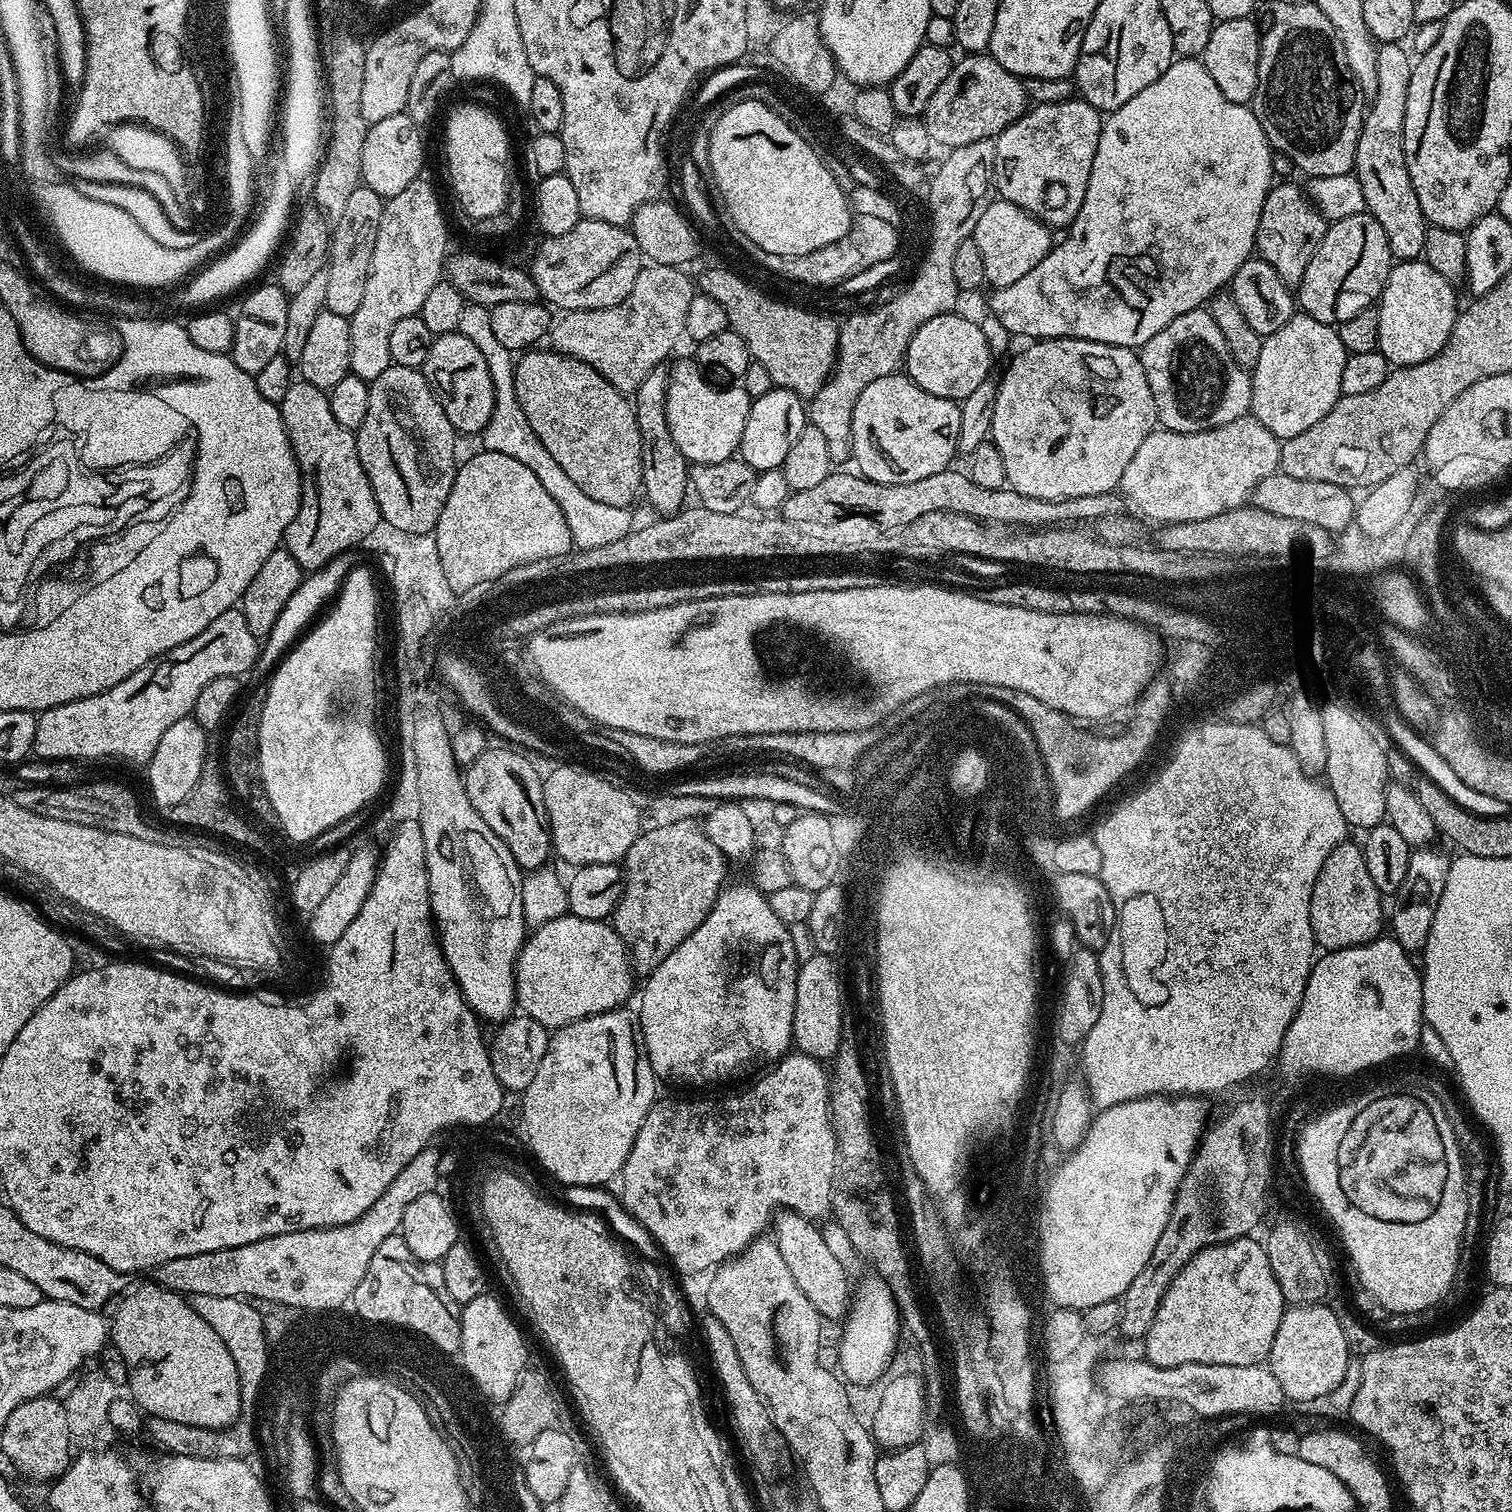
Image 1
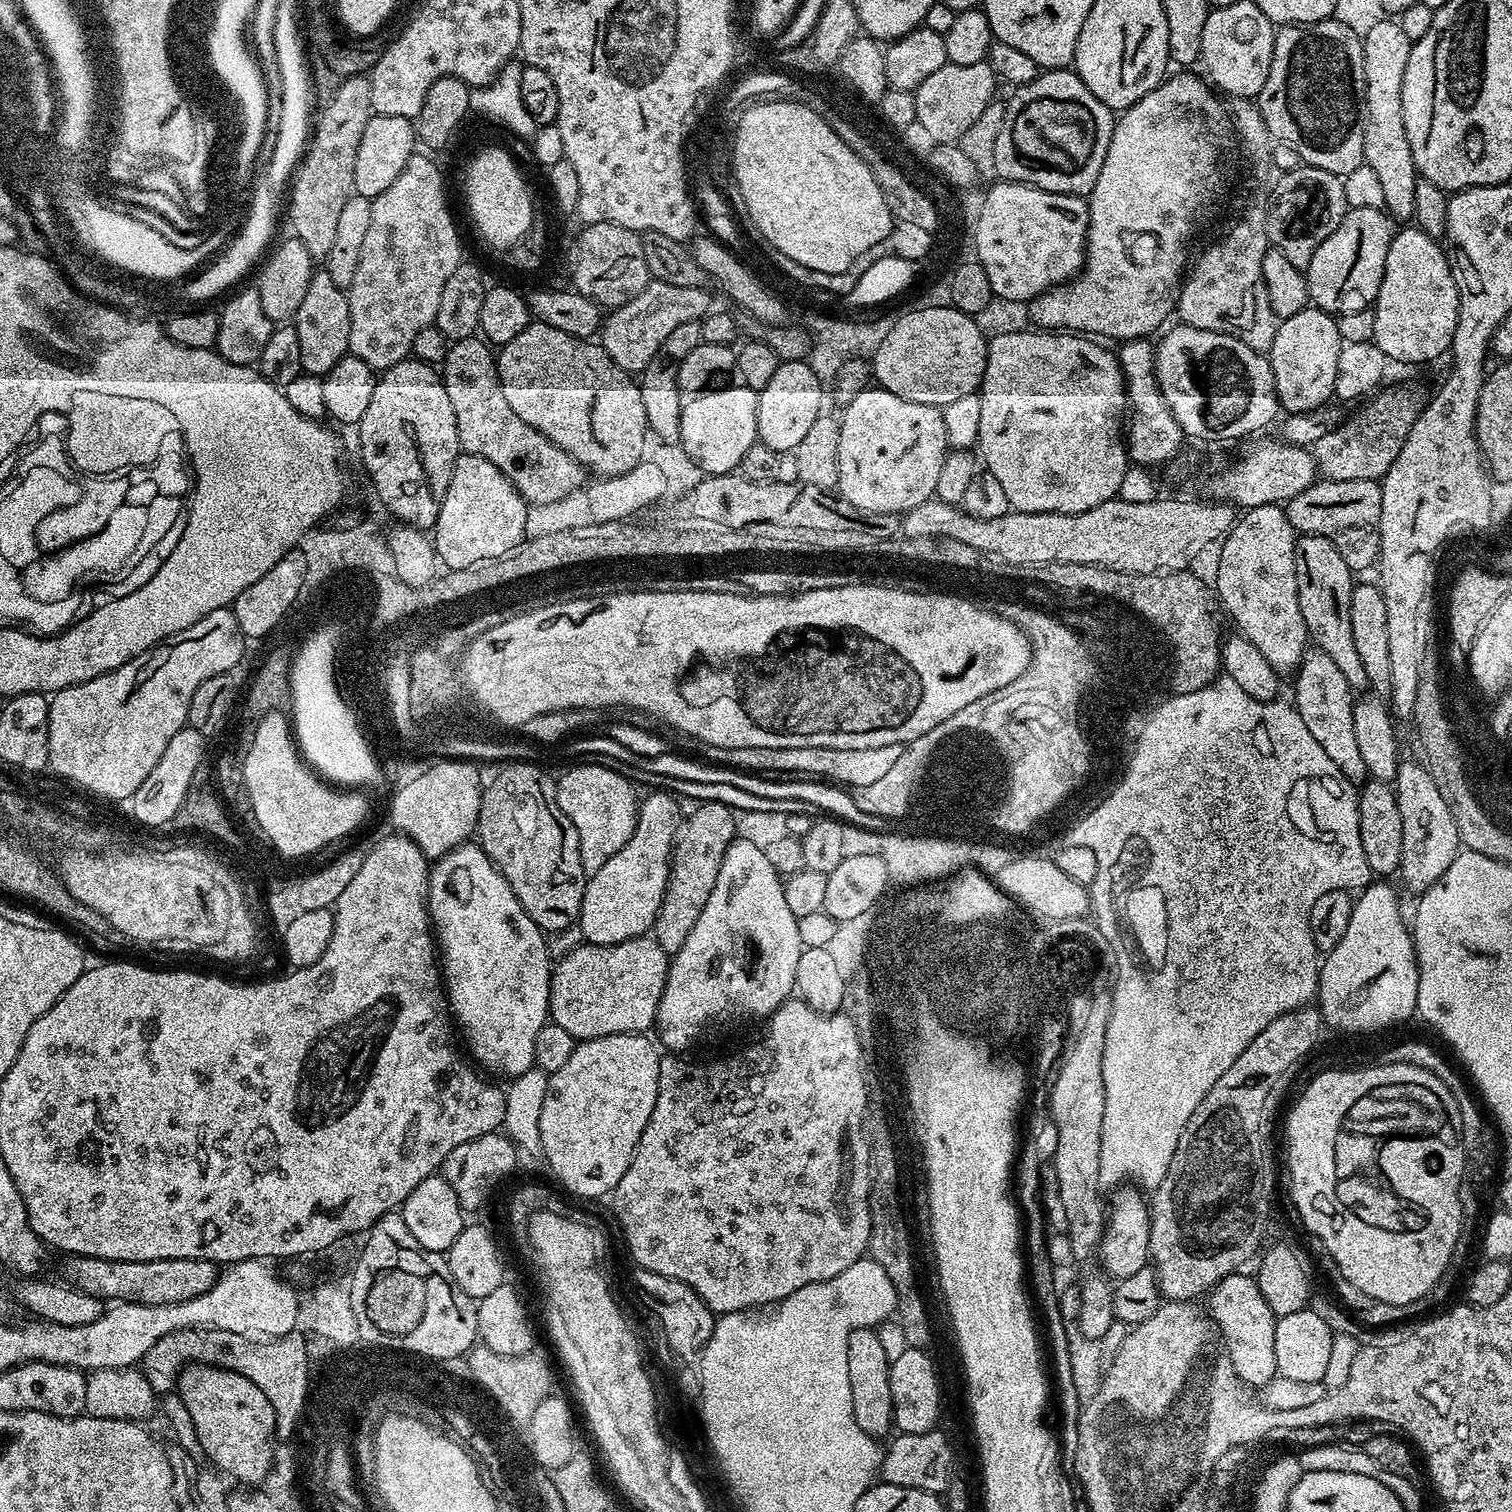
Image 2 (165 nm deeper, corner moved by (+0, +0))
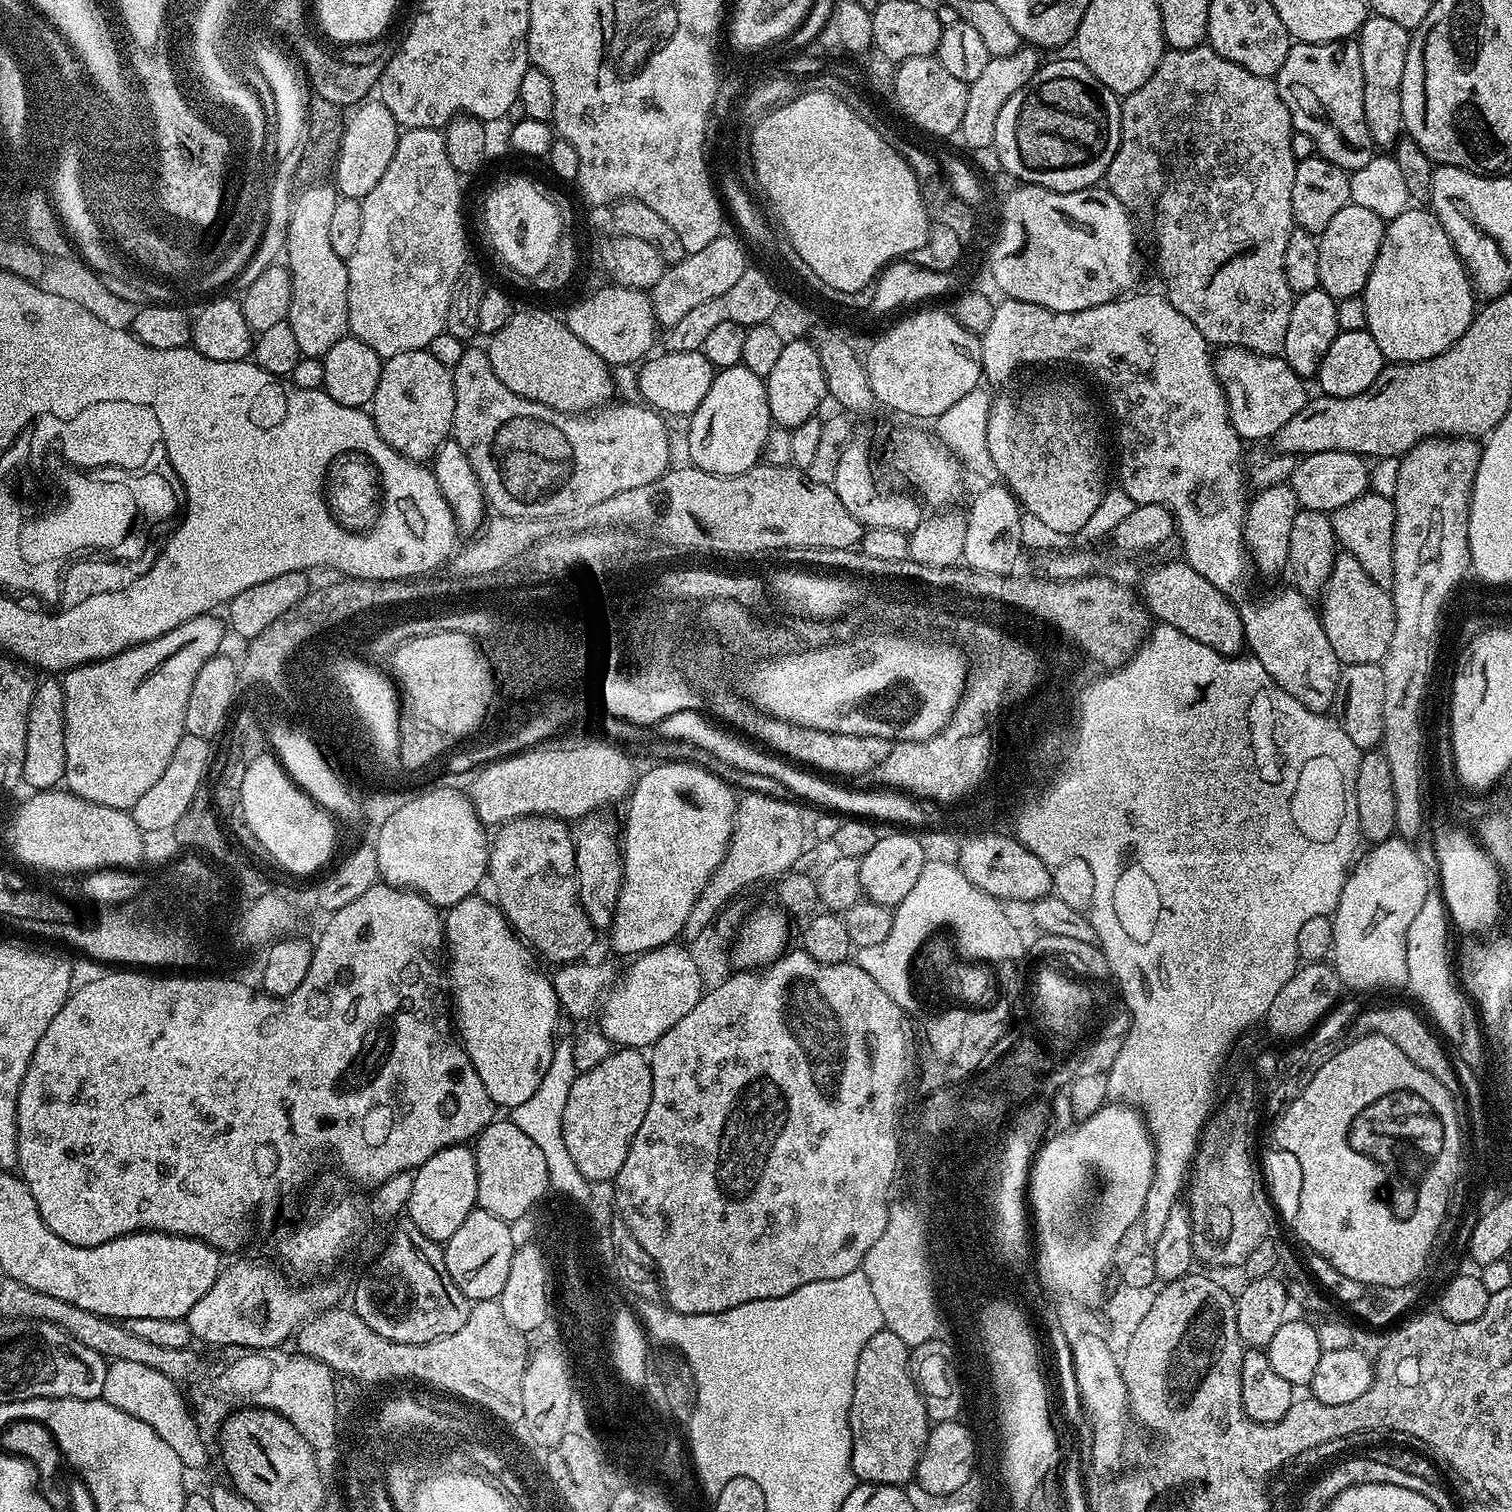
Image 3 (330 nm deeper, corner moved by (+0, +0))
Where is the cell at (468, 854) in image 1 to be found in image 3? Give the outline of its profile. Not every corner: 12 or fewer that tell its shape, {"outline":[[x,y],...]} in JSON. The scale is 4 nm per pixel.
{"outline":[[491,899],[443,917],[454,1028],[492,1103],[546,1078],[552,976]]}

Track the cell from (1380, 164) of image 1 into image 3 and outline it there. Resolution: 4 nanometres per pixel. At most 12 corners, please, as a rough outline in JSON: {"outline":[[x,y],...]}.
{"outline":[[1369,15],[1358,33],[1373,145],[1401,139],[1409,29]]}

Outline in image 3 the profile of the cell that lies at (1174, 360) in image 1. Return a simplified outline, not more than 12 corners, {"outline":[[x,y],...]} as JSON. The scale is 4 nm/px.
{"outline":[[1221,347],[1214,367],[1245,442],[1275,437],[1310,399],[1280,356]]}

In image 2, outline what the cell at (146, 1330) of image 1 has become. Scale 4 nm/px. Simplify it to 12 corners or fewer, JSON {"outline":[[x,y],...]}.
{"outline":[[182,1374],[196,1442],[225,1477],[271,1469],[272,1408],[249,1380]]}

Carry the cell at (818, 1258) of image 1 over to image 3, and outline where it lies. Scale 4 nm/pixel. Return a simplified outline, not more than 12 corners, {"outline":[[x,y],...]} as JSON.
{"outline":[[898,1334],[858,1354],[852,1475],[904,1486],[930,1421]]}

